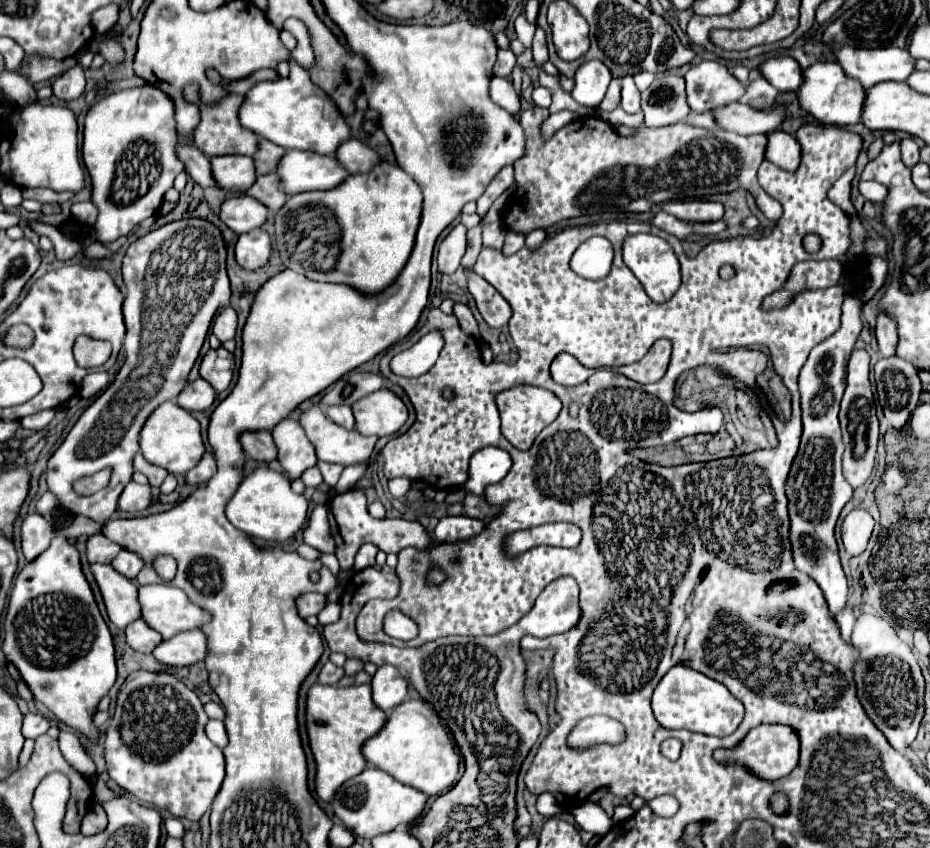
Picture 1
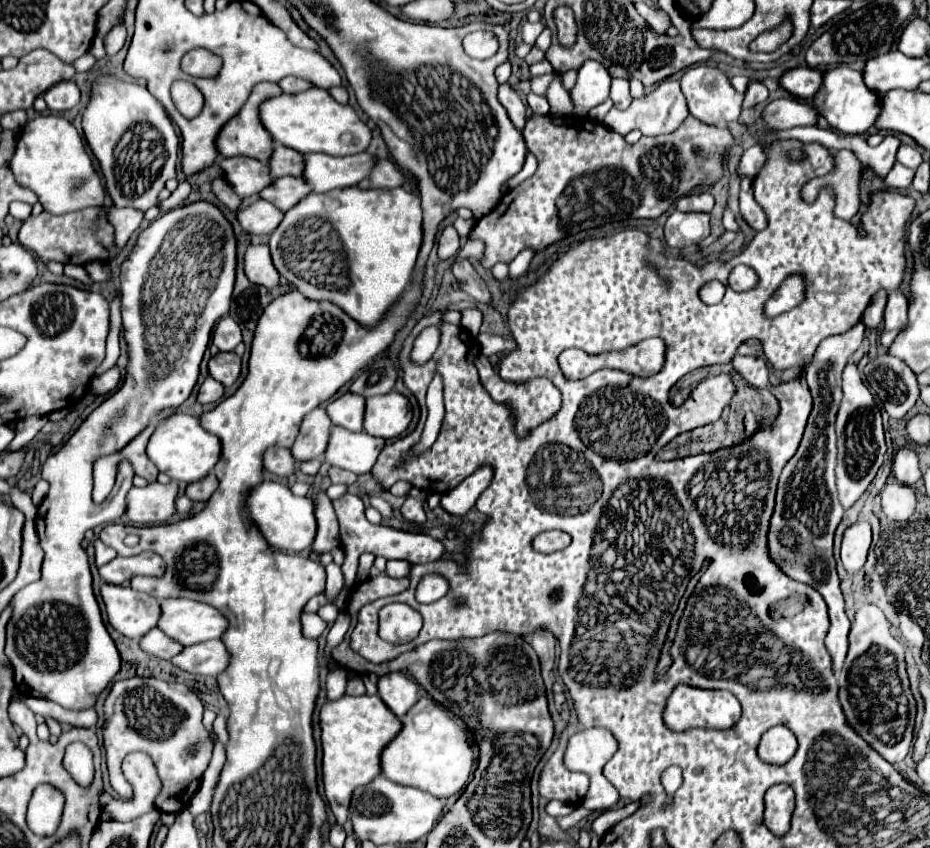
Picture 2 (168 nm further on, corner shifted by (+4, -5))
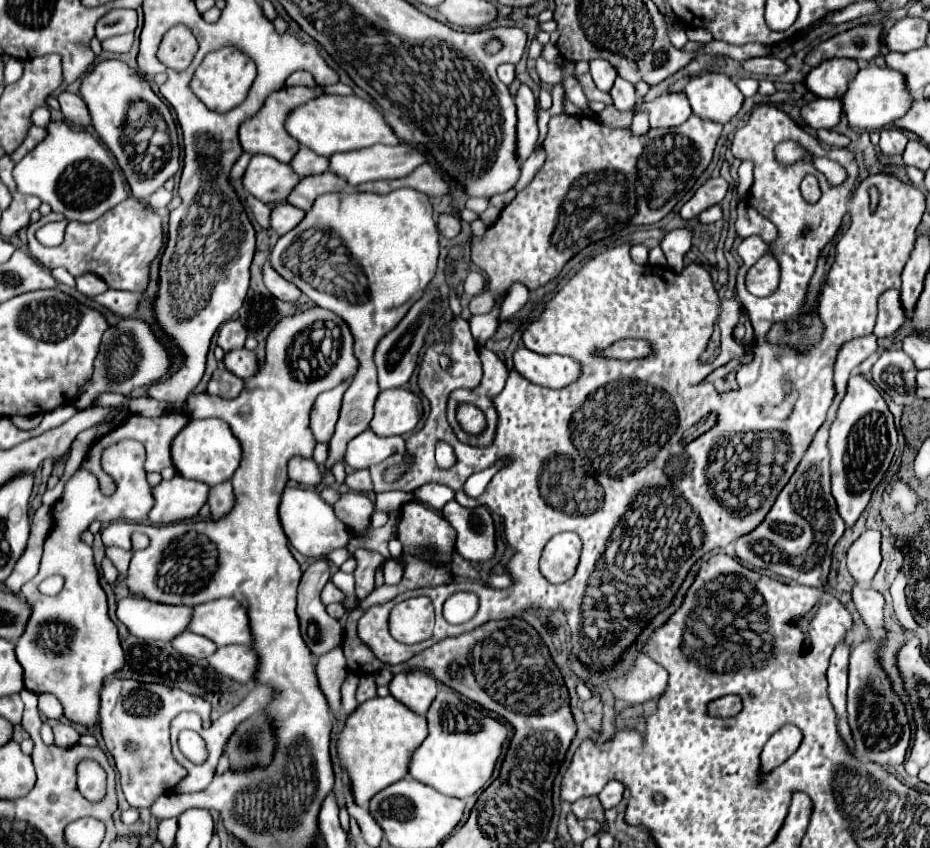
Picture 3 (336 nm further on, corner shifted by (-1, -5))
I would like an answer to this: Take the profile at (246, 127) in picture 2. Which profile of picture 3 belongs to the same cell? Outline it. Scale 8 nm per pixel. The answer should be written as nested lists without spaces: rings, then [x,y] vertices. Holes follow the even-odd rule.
[[[282,87],[274,93],[270,93],[266,97],[266,103],[260,107],[260,111],[240,125],[240,145],[242,145],[242,149],[250,155],[256,155],[256,153],[264,155],[266,153],[266,155],[272,155],[274,159],[278,159],[280,163],[288,163],[294,157],[294,153],[298,151],[298,141],[292,139],[286,133],[284,119],[286,119],[290,109],[298,107],[300,103],[310,101],[316,95],[320,95],[320,91],[312,91],[312,89],[306,89],[306,87]]]

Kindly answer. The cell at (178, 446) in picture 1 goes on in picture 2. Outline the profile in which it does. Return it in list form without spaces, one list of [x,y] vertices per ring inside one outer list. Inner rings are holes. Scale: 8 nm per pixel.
[[[179,411],[157,425],[155,435],[151,435],[149,439],[147,455],[157,465],[157,469],[169,475],[171,479],[181,483],[195,483],[207,477],[217,465],[221,457],[221,441],[217,439],[217,435],[205,431],[197,417],[191,417]]]

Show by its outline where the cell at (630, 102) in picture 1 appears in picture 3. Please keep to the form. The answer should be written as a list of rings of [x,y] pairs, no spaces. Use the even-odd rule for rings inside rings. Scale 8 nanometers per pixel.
[[[618,77],[612,91],[610,91],[612,99],[614,99],[614,107],[618,111],[628,111],[636,105],[636,91],[634,91],[634,85],[628,83],[626,79]]]

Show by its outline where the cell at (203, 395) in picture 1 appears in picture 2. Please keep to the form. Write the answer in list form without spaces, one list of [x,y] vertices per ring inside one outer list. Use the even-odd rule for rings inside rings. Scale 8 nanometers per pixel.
[[[207,377],[205,383],[199,387],[199,395],[197,395],[197,399],[199,399],[199,403],[203,403],[203,405],[207,405],[207,403],[215,403],[215,401],[221,399],[223,391],[225,391],[225,387],[223,387],[219,381],[215,381],[213,377]]]

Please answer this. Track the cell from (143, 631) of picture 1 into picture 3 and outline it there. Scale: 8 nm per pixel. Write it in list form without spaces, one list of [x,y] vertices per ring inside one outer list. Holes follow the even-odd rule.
[[[190,631],[176,635],[176,639],[172,639],[170,643],[172,647],[176,647],[176,651],[180,651],[180,655],[190,655],[190,657],[208,657],[216,651],[216,645],[210,639],[194,635]]]

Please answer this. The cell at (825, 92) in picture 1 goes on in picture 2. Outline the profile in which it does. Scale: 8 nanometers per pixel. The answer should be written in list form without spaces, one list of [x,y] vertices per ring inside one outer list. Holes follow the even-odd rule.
[[[845,65],[835,67],[831,71],[825,71],[825,81],[819,93],[813,99],[815,107],[819,107],[821,117],[829,121],[829,125],[841,133],[865,133],[867,129],[873,127],[877,121],[877,115],[881,113],[881,99],[875,91],[865,87],[863,83],[863,73],[849,69]]]

